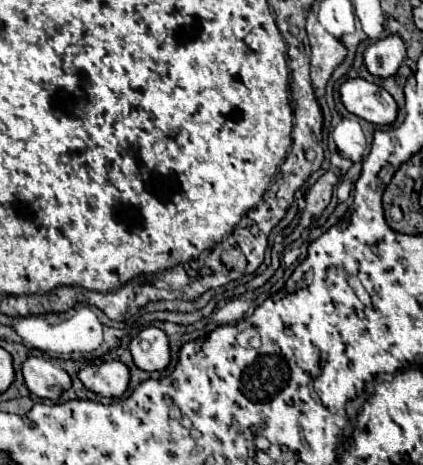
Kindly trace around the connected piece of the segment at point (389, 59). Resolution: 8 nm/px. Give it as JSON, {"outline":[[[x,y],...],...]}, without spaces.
{"outline":[[[387,36],[375,44],[371,44],[365,54],[365,66],[373,76],[391,78],[397,74],[403,58],[405,58],[405,44],[399,36]]]}

